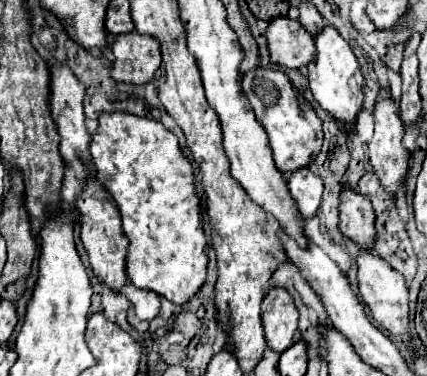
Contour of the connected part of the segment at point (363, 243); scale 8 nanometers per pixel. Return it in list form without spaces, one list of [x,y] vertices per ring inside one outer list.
[[[348,187],[342,189],[340,203],[340,231],[354,241],[362,251],[370,251],[376,241],[374,229],[374,209],[370,199],[352,191]]]

